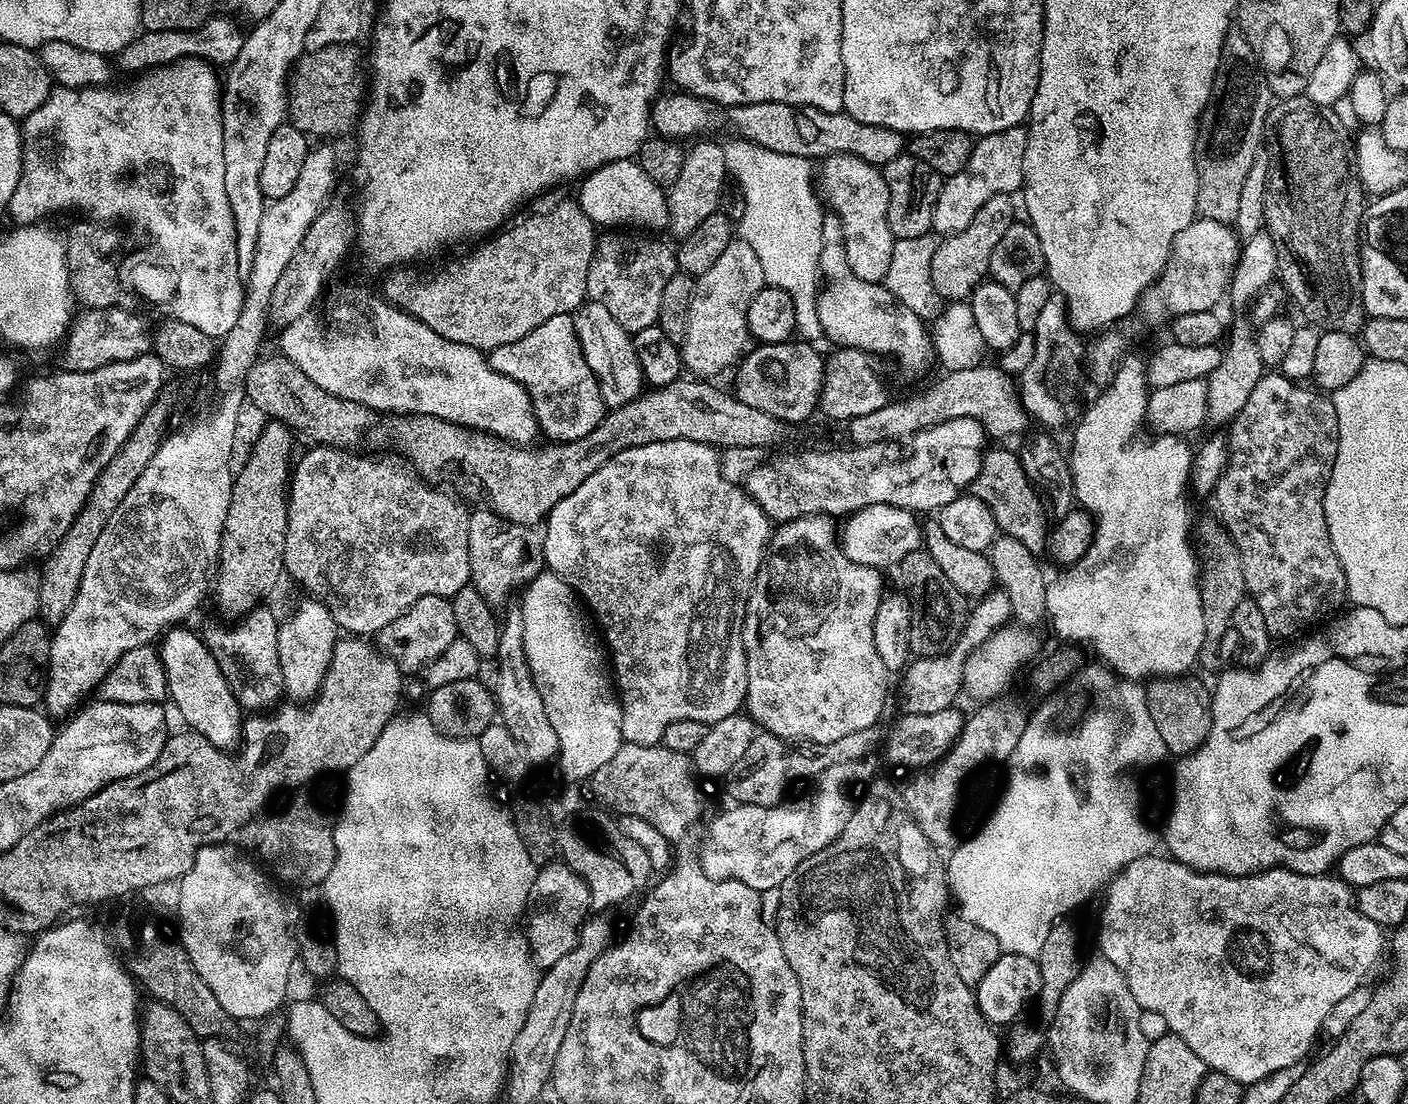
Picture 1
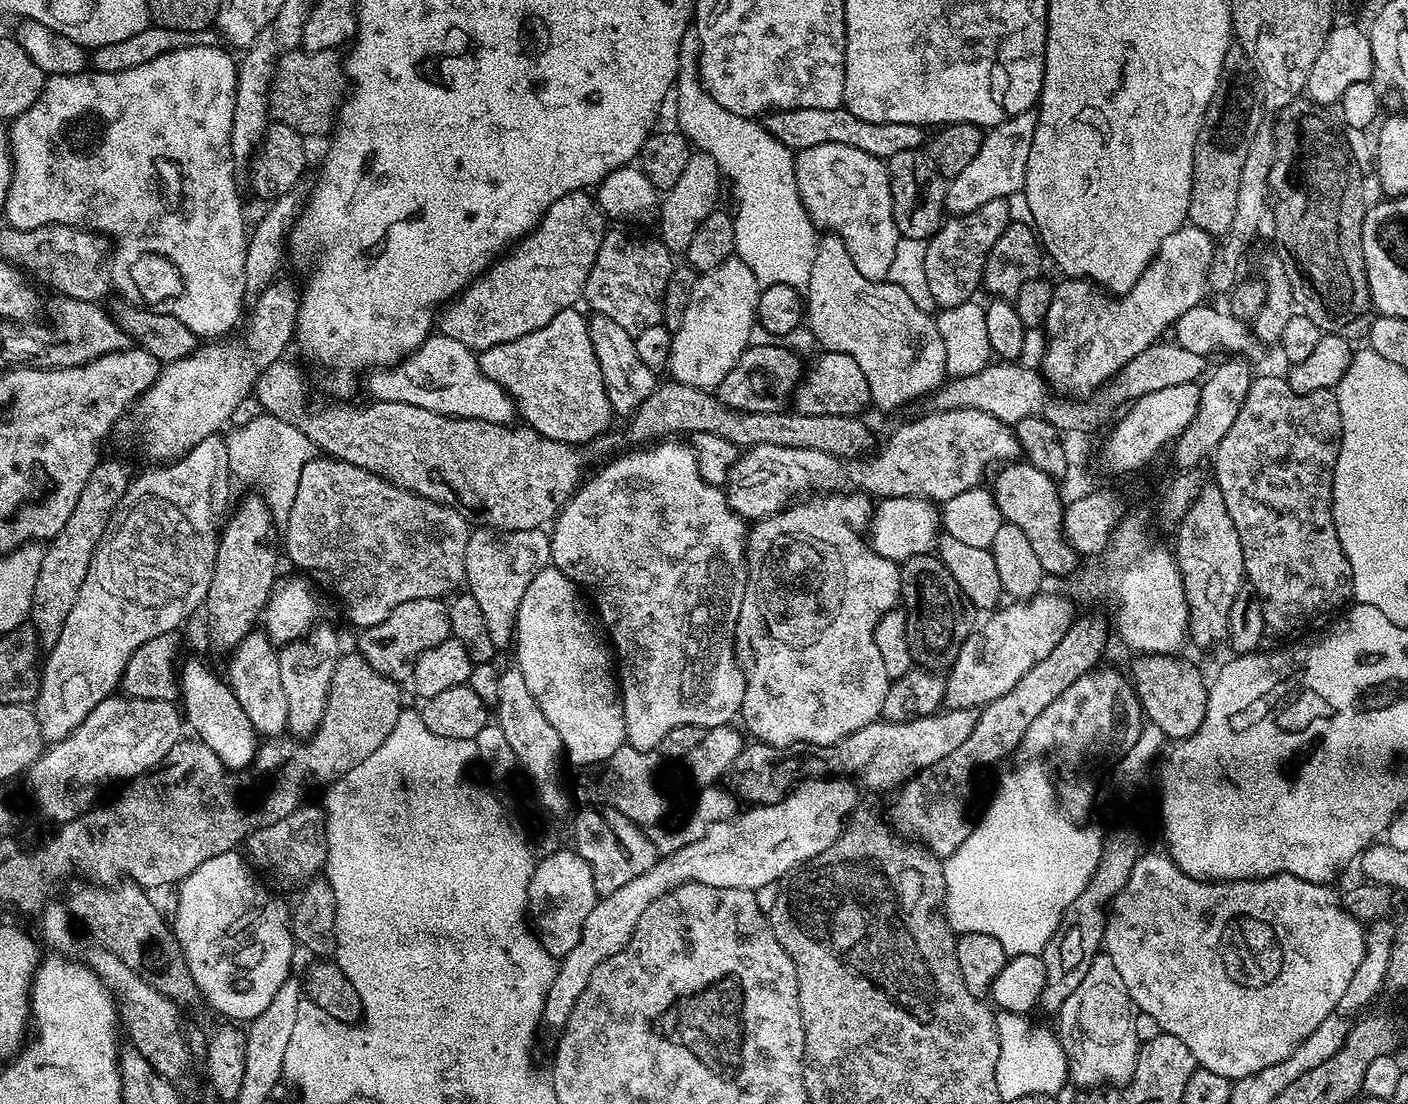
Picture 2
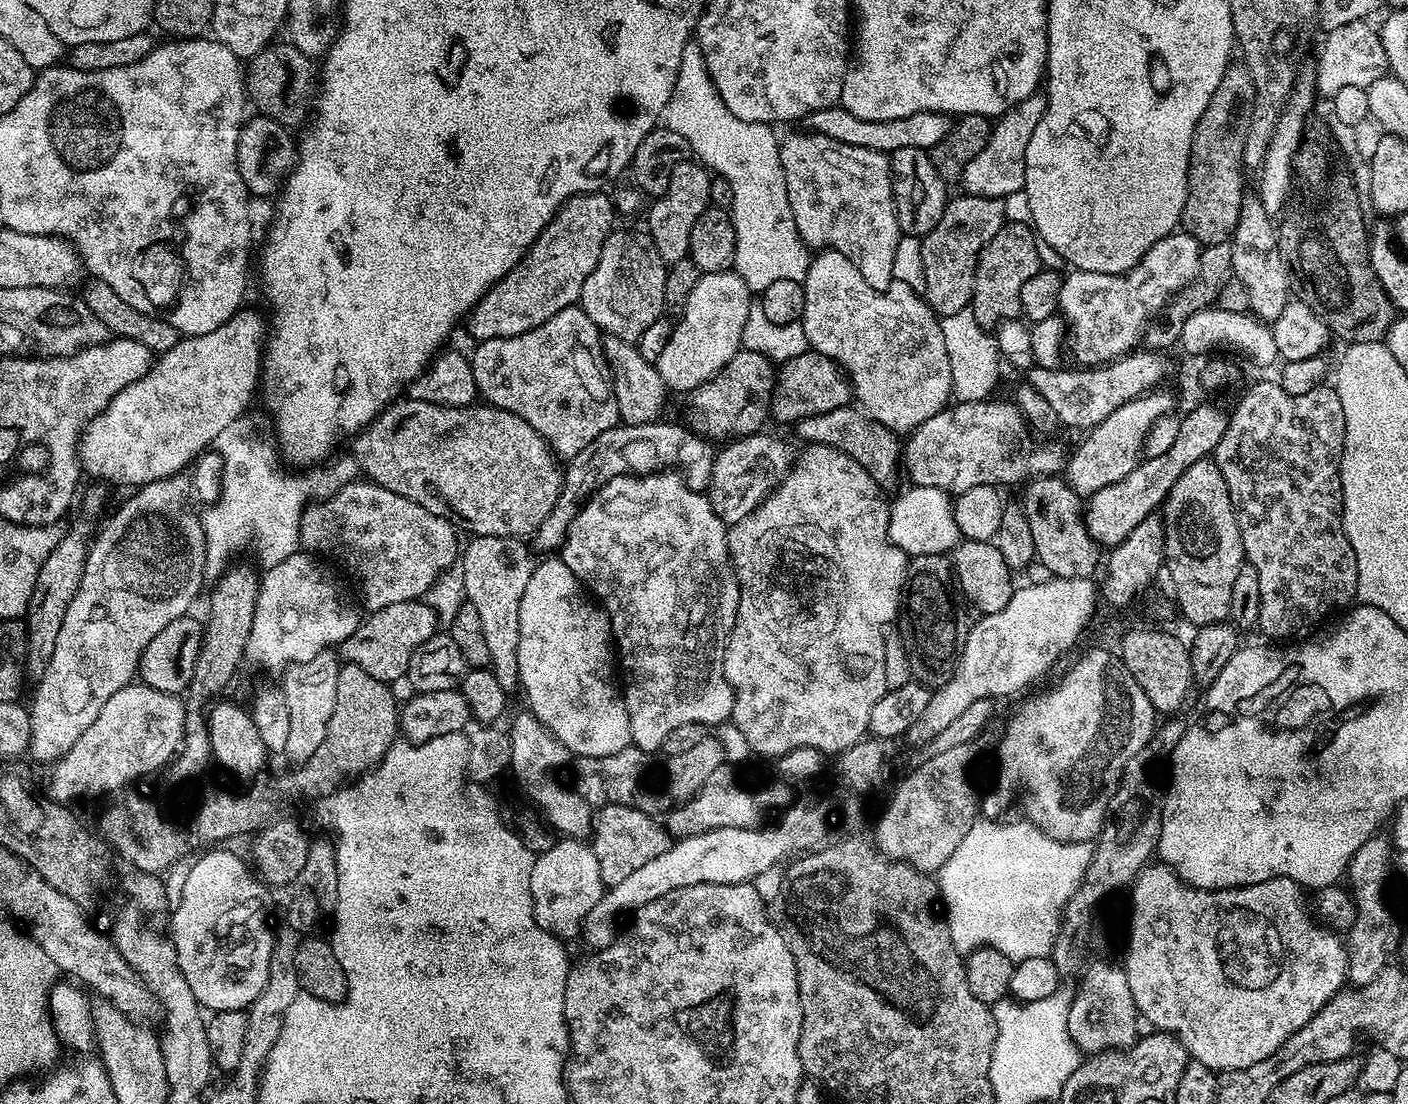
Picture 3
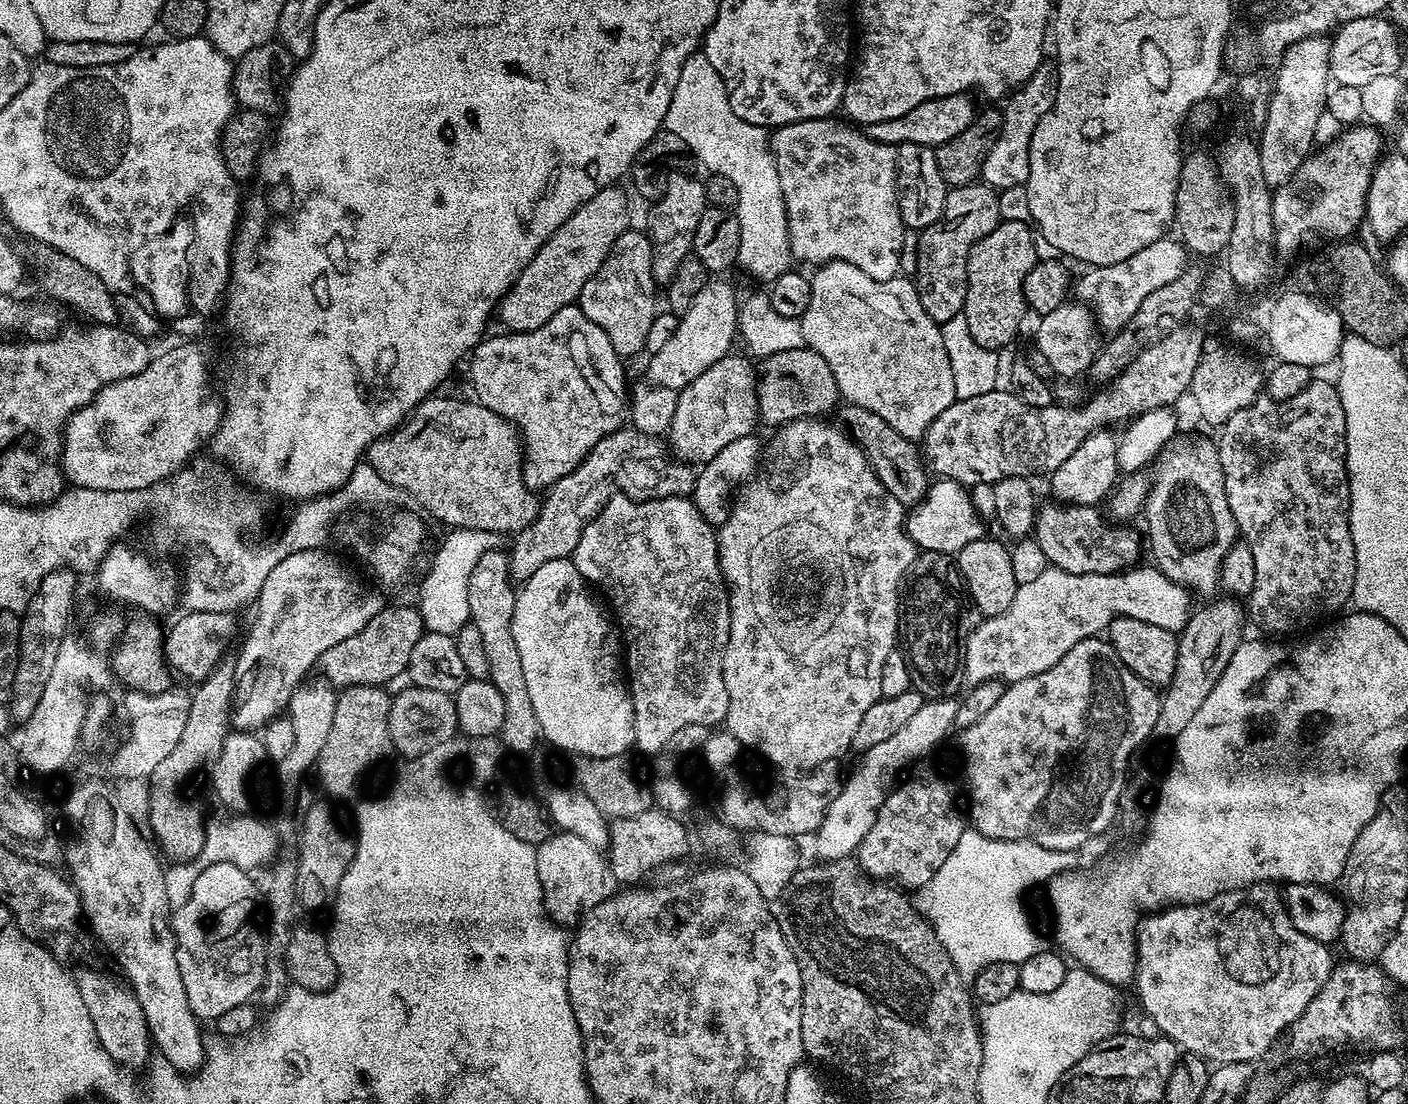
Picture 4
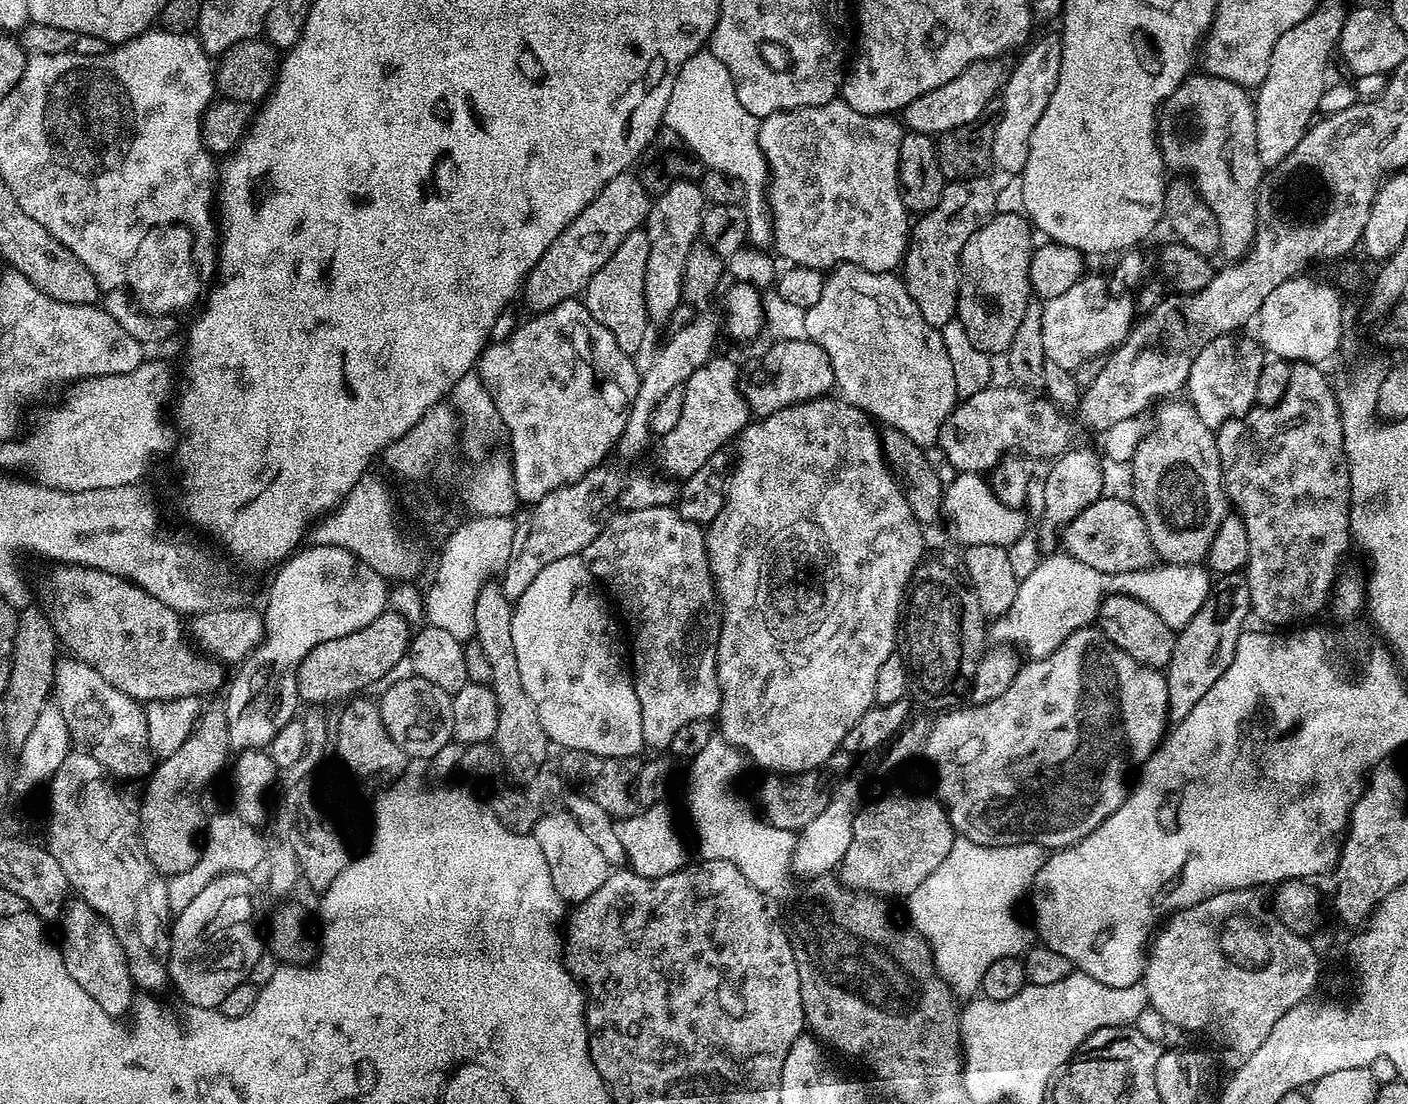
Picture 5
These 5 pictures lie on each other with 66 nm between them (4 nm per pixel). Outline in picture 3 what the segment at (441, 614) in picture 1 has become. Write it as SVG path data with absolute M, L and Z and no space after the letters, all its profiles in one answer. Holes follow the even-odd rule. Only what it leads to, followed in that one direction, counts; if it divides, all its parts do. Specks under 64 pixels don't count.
M423 599L394 602L394 606L365 615L354 634L338 645L338 656L344 664L357 664L366 670L366 674L370 674L370 678L378 678L384 684L391 685L392 680L403 681L407 677L414 650L418 650L422 642L437 635L437 632L438 621L434 610Z

